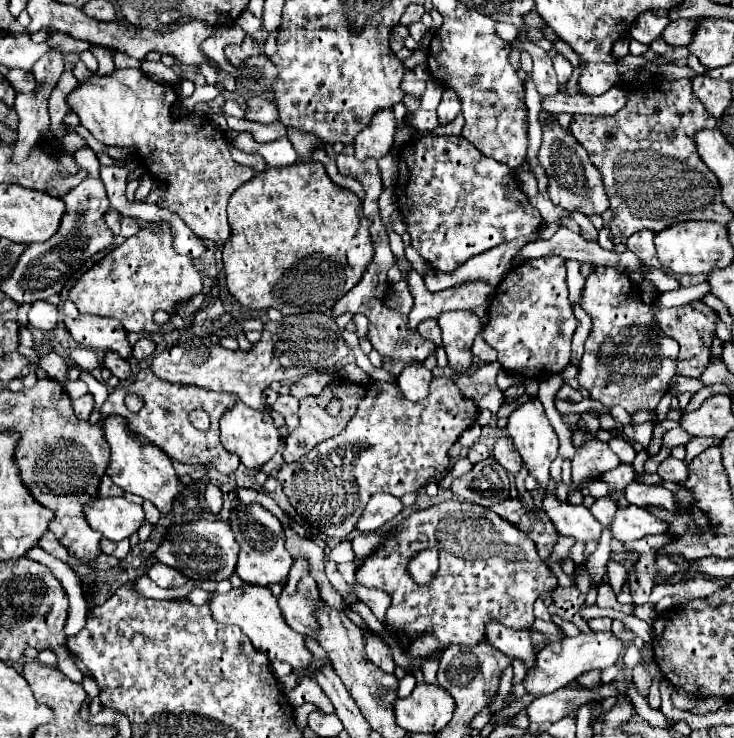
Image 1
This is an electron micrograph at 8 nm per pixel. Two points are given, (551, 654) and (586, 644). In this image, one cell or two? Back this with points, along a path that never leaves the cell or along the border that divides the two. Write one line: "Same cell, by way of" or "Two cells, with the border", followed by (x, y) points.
Same cell, by way of (568, 660)

